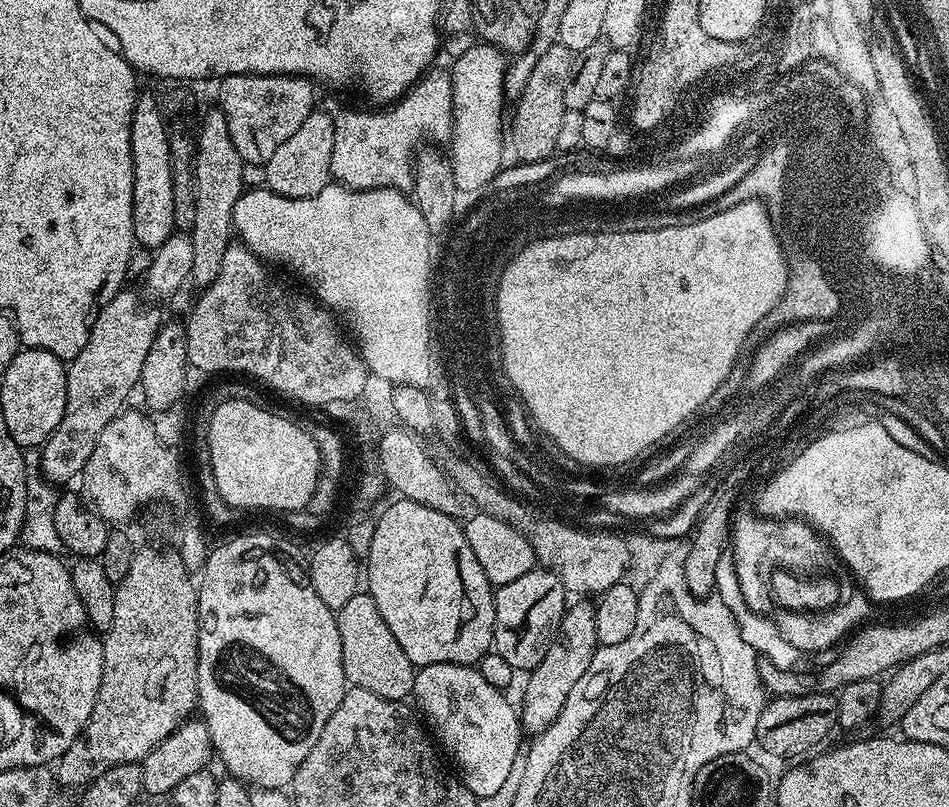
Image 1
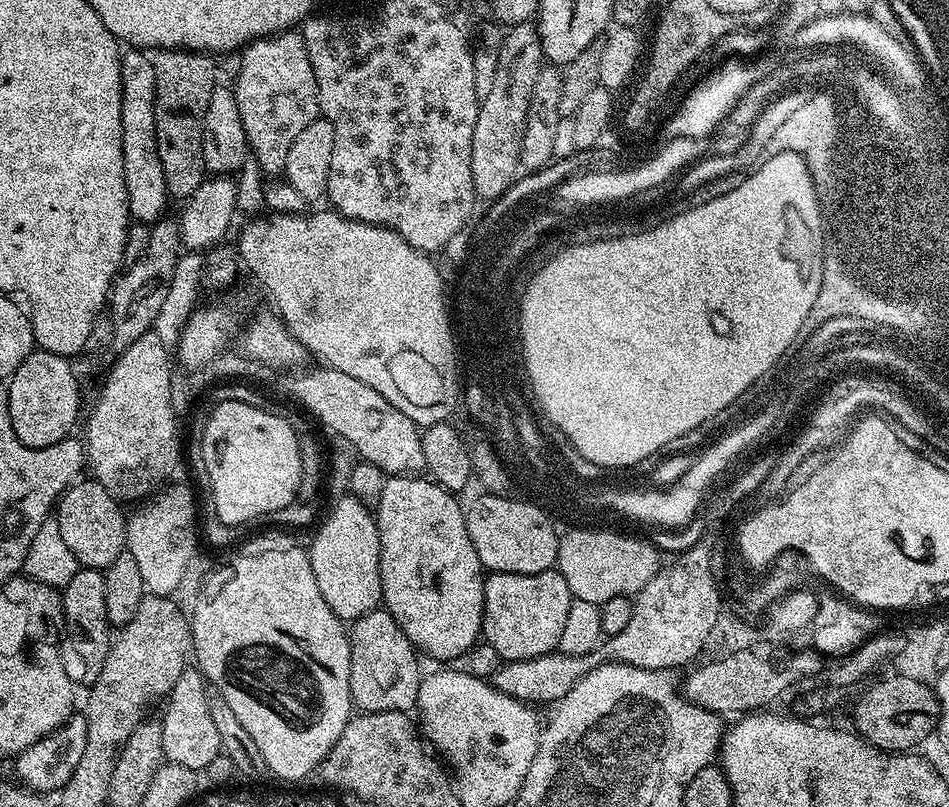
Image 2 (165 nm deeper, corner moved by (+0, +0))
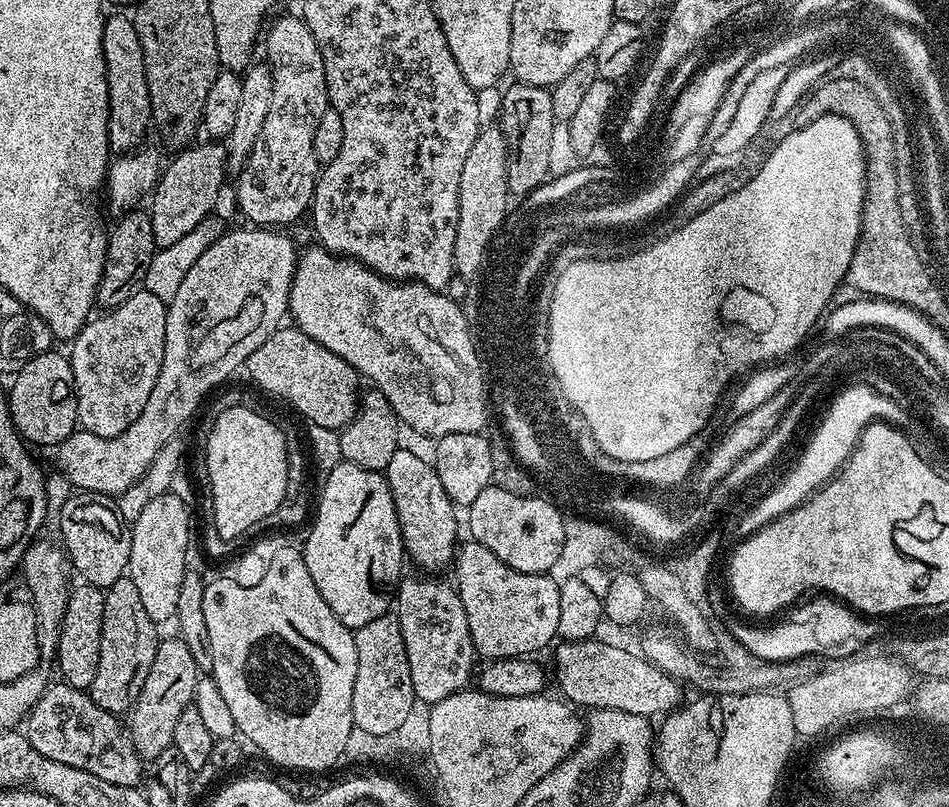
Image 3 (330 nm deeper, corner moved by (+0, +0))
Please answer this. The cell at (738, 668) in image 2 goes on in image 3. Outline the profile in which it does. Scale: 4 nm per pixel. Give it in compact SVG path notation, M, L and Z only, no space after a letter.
M598 639L565 640L555 645L556 684L564 691L562 696L567 703L584 710L609 708L649 718L663 717L681 707L685 689L679 680L635 651L627 652Z

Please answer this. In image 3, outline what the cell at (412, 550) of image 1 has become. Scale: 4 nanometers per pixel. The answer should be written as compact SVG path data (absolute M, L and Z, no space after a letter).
M401 446L390 458L390 466L383 470L388 479L390 494L394 498L394 506L398 510L398 522L404 539L404 550L409 561L417 564L417 569L427 570L436 574L453 563L458 551L456 540L456 513L451 498L443 489L442 481L433 465L423 460L416 452L411 452L408 446Z

